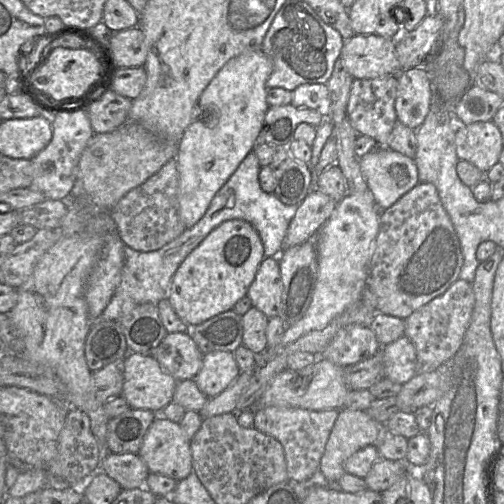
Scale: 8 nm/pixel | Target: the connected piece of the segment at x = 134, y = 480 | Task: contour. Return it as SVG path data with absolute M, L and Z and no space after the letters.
M110 453L101 461L99 470L117 482L122 490L145 487L150 474L138 454Z

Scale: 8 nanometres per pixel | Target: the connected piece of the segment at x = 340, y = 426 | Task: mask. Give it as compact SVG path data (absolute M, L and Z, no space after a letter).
M339 409L319 467L329 483L338 483L345 473L345 461L358 450L374 444L382 426L366 411Z

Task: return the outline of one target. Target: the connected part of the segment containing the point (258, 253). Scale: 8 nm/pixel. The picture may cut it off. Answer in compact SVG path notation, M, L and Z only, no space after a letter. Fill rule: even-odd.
M239 219L223 222L208 234L174 273L168 298L173 310L189 327L232 310L236 302L247 295L264 257L261 238L250 223Z

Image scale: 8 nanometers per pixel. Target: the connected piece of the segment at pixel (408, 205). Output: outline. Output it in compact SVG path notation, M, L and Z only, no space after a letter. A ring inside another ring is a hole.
M419 182L392 206L379 210L379 230L370 260L367 288L376 298L378 313L404 320L459 279L463 265L461 245L432 183Z

